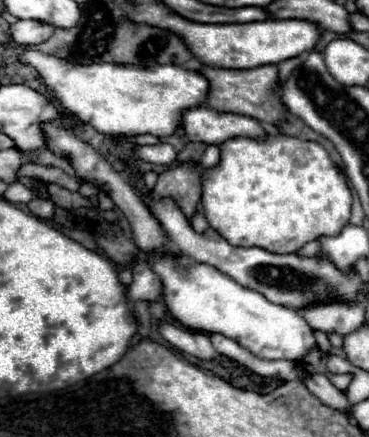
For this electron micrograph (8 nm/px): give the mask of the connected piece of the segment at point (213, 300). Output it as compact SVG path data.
M114 225L114 229L116 229L116 239L112 241L106 237L96 237L98 245L106 251L110 259L122 265L130 263L132 255L144 257L164 283L164 301L170 313L186 329L208 333L208 335L220 333L266 361L278 361L278 359L302 361L312 349L318 347L314 329L306 323L304 317L300 317L300 313L274 305L266 301L266 297L262 297L260 293L238 285L224 273L218 273L218 269L202 263L192 263L184 255L162 257L162 261L158 261L158 257L146 257L146 253L142 253L132 243L132 239L124 237L120 227Z

